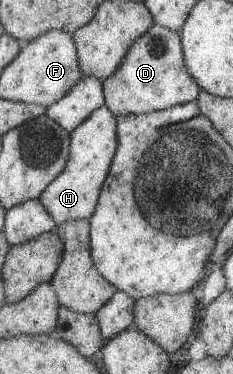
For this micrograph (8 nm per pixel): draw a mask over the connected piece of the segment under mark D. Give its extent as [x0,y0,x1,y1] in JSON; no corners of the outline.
[104,23,199,115]

